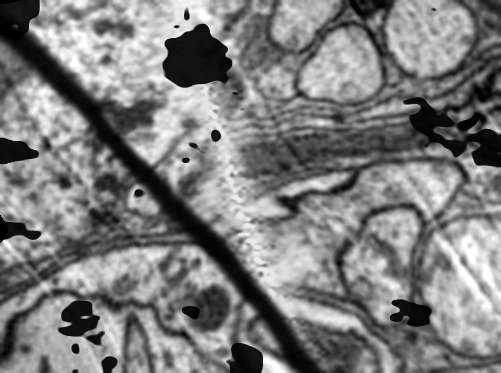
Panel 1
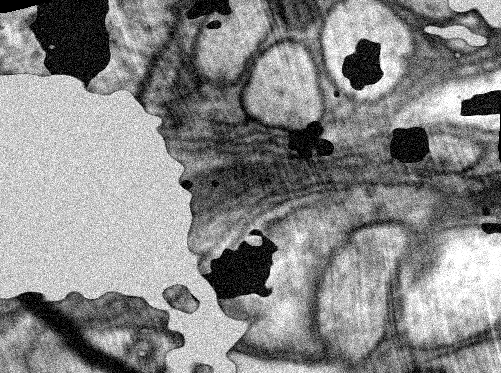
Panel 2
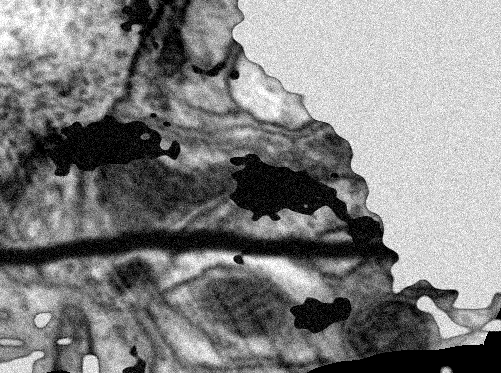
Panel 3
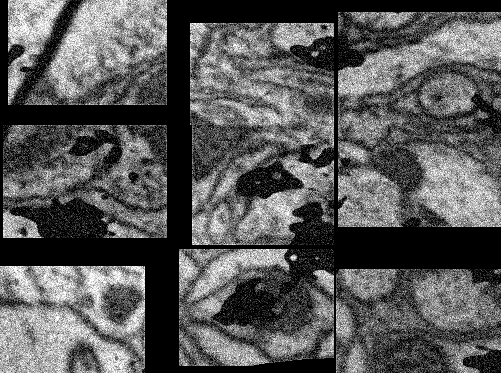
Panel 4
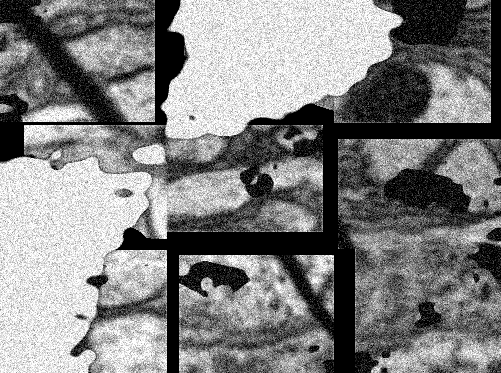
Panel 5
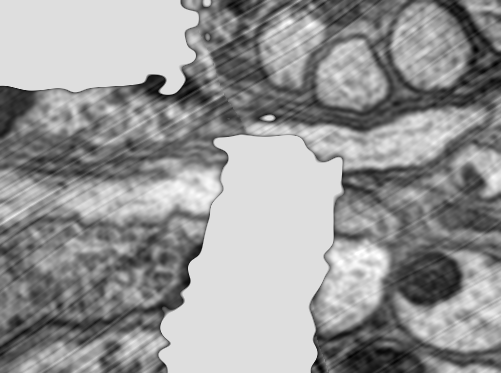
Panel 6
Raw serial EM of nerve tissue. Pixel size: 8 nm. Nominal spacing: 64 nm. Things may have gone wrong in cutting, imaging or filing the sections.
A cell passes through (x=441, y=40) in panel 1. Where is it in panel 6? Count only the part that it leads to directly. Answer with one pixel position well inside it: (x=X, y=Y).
(x=428, y=46)

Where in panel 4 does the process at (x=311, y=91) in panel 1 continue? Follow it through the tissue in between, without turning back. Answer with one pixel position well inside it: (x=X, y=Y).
(x=309, y=29)

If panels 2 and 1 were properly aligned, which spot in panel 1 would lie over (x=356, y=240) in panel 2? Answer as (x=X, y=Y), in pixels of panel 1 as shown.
(x=368, y=228)

